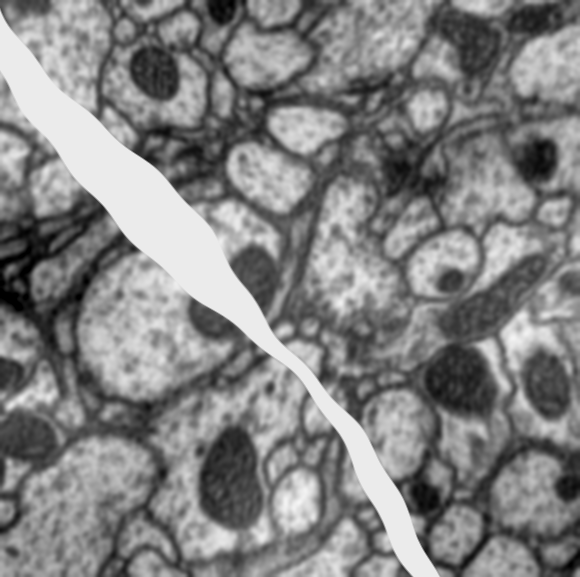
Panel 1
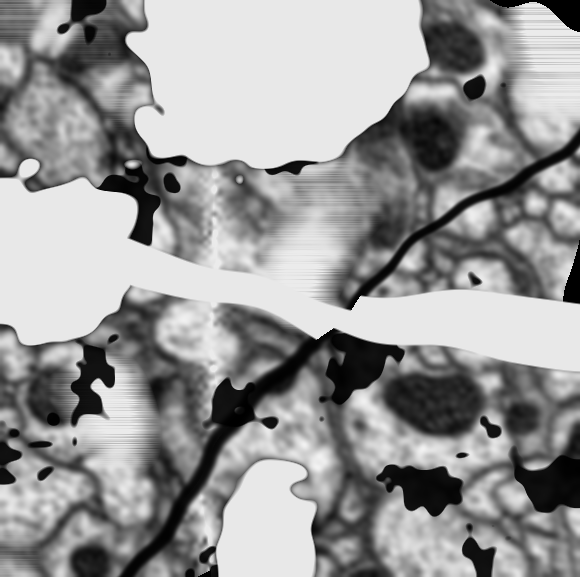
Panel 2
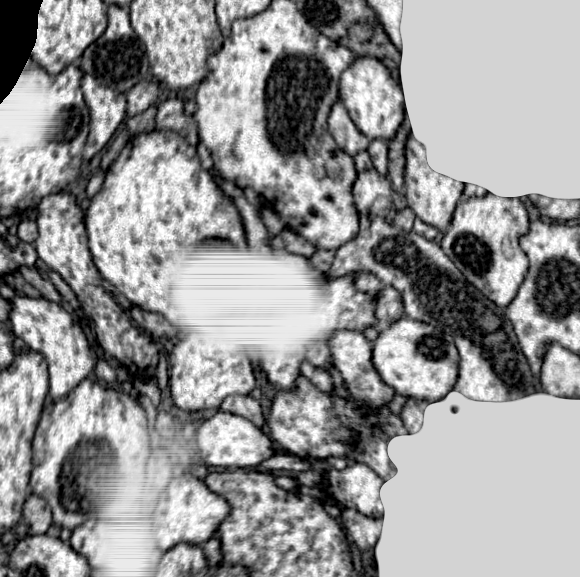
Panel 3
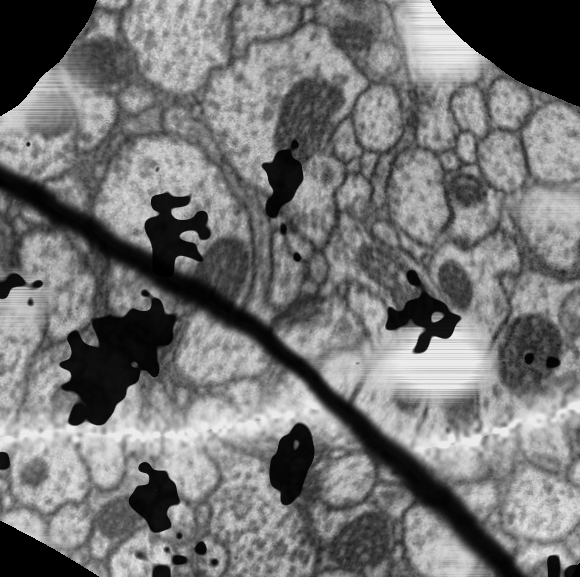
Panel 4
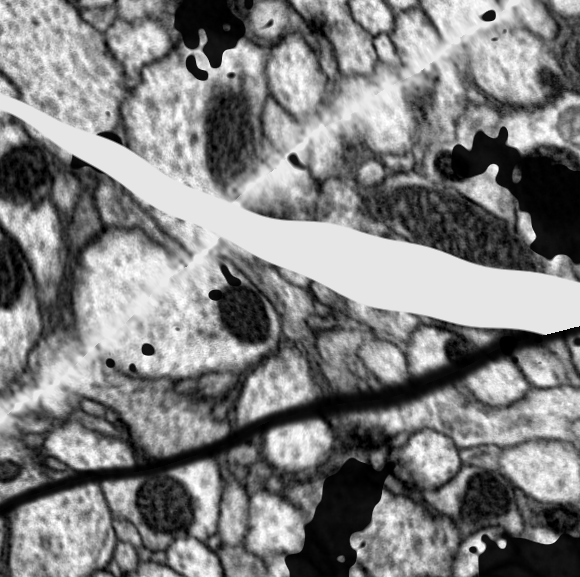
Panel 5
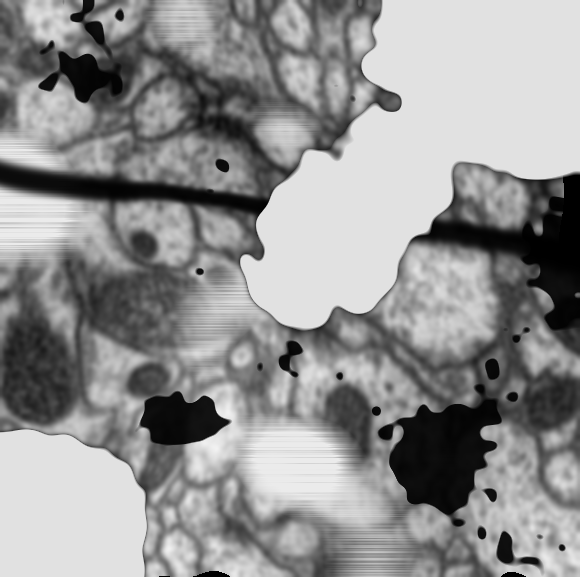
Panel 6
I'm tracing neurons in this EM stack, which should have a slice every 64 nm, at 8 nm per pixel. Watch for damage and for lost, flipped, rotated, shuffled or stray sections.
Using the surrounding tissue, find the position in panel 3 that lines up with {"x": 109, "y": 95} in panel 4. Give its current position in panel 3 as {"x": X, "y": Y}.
{"x": 123, "y": 93}

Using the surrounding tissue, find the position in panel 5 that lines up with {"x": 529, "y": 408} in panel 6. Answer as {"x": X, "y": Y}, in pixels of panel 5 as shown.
{"x": 45, "y": 166}

